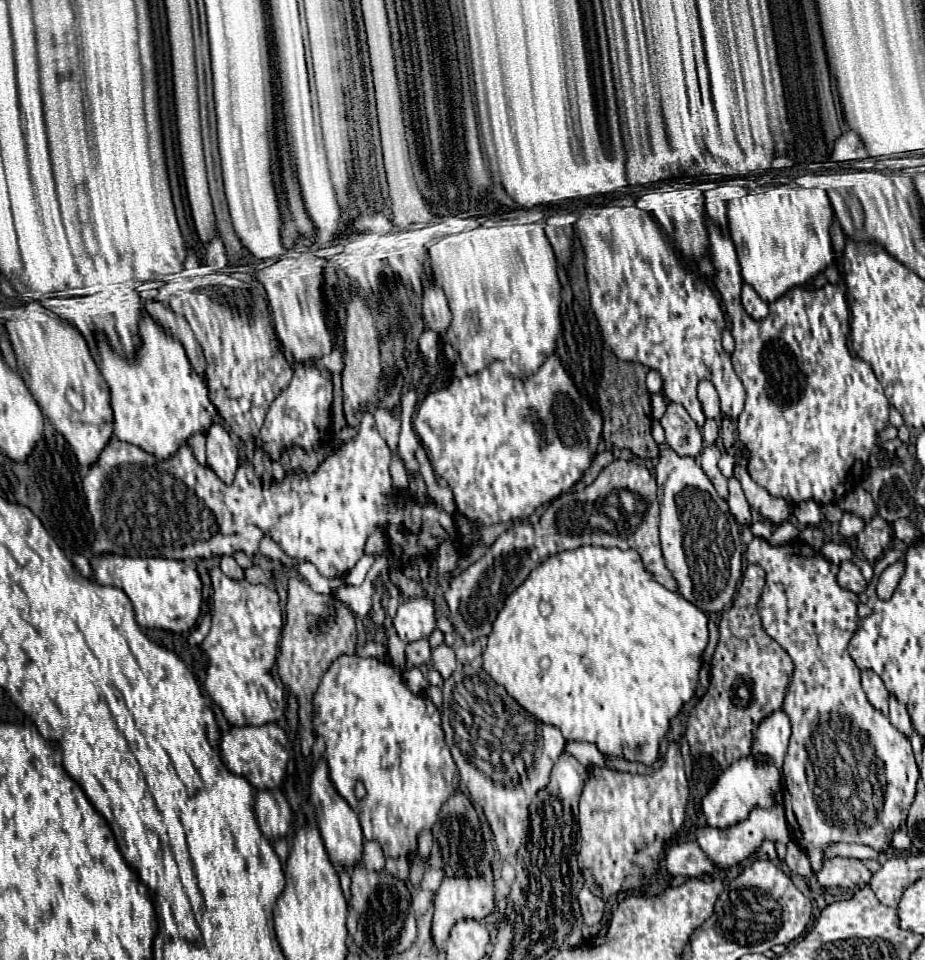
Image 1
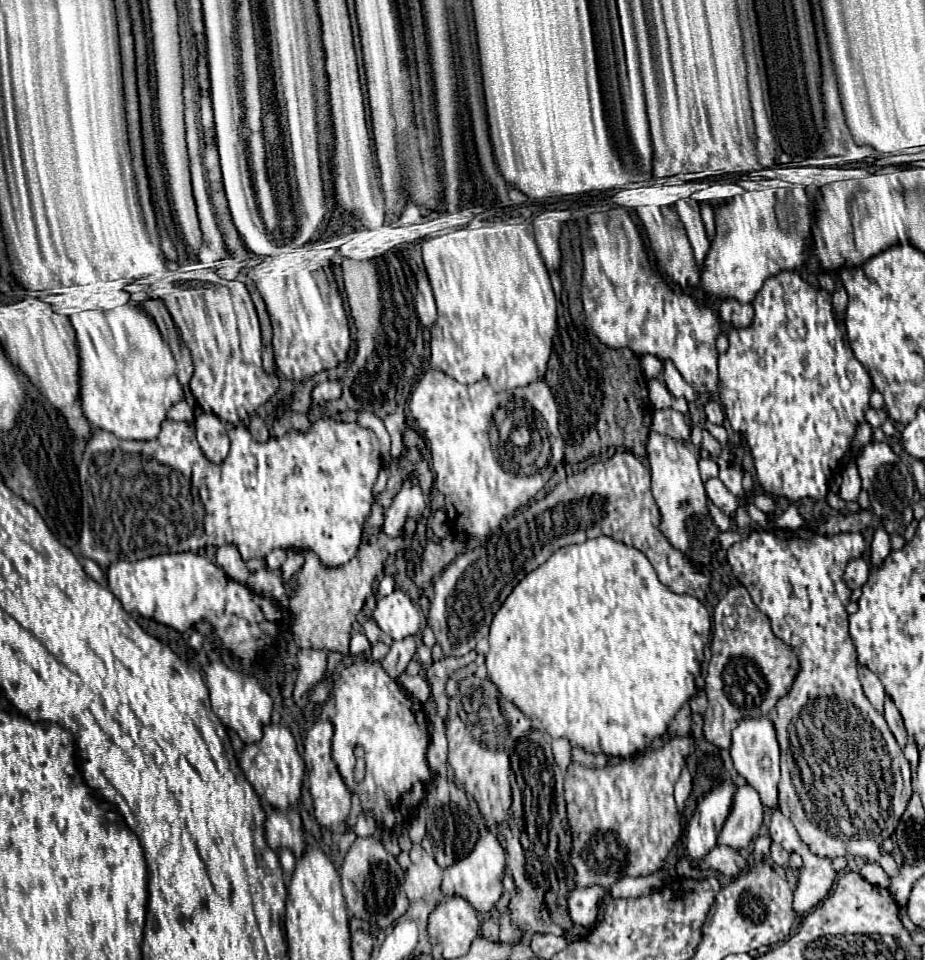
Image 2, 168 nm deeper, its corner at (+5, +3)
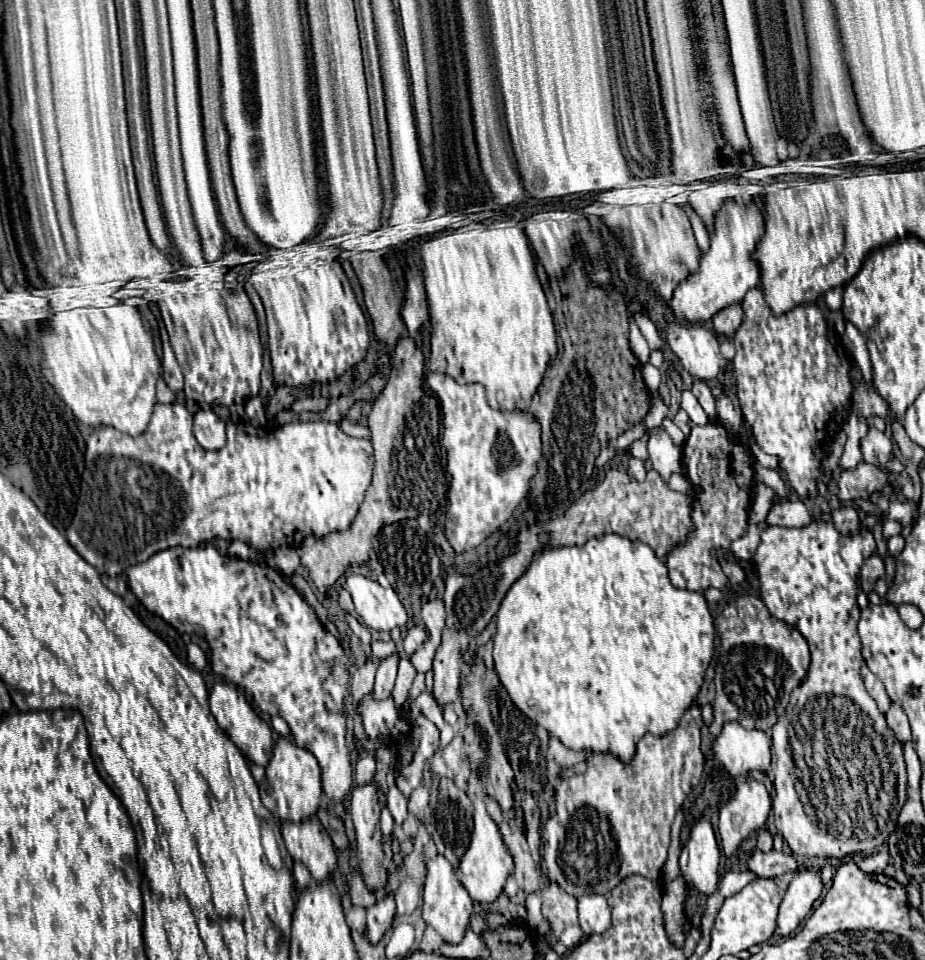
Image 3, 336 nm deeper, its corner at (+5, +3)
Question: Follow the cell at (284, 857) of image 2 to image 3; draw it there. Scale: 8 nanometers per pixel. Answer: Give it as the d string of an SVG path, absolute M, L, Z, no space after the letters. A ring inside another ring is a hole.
M293 862L291 866L291 874L293 874L293 880L297 884L297 888L305 888L311 884L311 876L309 876L309 870L305 870L305 866L301 862Z

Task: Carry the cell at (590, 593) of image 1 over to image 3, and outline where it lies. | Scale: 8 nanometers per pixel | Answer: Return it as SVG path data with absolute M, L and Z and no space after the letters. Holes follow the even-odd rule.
M603 534L601 538L591 538L583 548L579 546L563 546L545 550L541 556L537 556L527 572L509 588L507 596L501 602L501 608L497 612L497 632L493 636L495 648L493 648L493 660L495 660L495 672L505 686L511 702L535 724L549 730L551 736L559 738L567 748L571 750L589 750L589 752L611 752L621 758L621 762L629 762L635 754L637 742L647 734L667 734L669 730L677 728L679 718L685 710L689 710L691 702L695 700L705 670L711 662L713 654L713 618L709 614L707 602L703 594L691 592L691 590L679 590L673 588L667 576L667 566L655 556L655 552L647 546L637 542L637 546L619 534Z

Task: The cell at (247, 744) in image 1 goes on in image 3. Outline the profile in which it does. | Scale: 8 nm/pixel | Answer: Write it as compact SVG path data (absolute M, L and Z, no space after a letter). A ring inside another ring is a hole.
M283 736L277 738L277 742L273 746L273 756L267 764L267 776L259 786L261 786L259 790L261 790L263 804L275 816L279 816L279 820L291 820L291 822L311 818L319 808L319 800L321 800L321 792L323 792L321 790L321 770L319 770L317 760L313 758L313 754L291 744Z

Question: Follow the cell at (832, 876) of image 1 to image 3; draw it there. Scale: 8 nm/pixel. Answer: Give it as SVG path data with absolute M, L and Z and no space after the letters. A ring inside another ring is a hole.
M799 870L799 874L789 884L785 898L779 906L779 918L777 918L777 932L779 936L793 934L799 924L807 918L807 914L813 908L813 902L823 892L823 880L815 870Z

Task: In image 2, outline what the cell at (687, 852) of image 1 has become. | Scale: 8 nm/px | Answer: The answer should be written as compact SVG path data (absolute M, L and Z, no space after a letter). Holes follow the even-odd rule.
M715 846L709 854L707 854L707 858L705 860L701 860L701 862L691 862L693 866L697 866L697 868L701 868L701 870L707 870L707 868L715 868L715 870L719 870L721 874L725 874L725 876L737 876L741 870L745 870L745 866L747 866L747 860L737 852L737 850L733 850L733 848L729 848L729 846Z

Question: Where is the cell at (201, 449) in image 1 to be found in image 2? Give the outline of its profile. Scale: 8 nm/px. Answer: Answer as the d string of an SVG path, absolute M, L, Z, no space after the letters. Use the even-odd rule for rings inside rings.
M181 398L181 402L177 402L177 404L173 404L171 408L169 408L169 414L167 414L167 418L177 418L177 420L183 420L183 422L189 422L191 426L193 426L193 410L189 408L189 404L185 402L185 398Z

